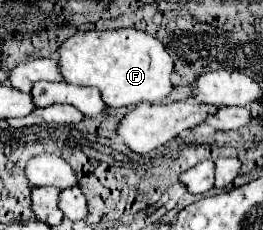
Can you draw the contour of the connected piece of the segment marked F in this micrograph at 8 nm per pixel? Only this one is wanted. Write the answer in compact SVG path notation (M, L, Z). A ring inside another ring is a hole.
M137 29L77 33L59 49L59 65L67 83L97 87L109 107L135 107L141 101L161 103L173 91L173 59L165 45Z

